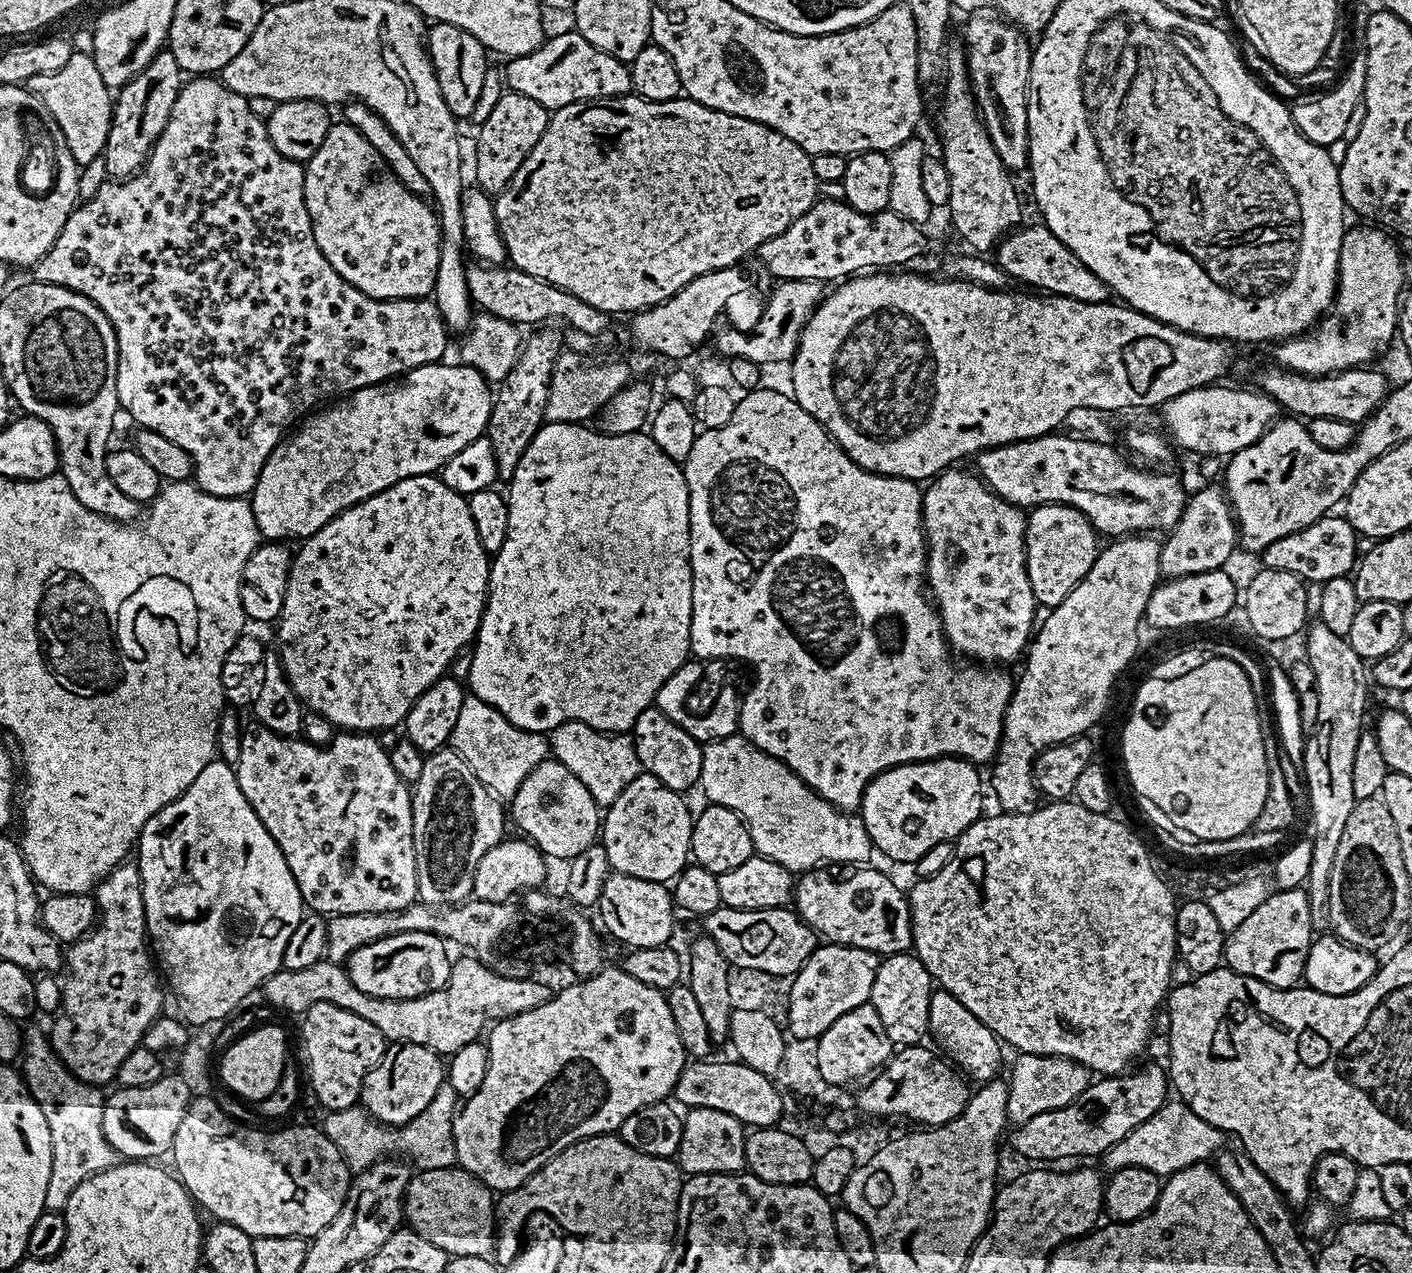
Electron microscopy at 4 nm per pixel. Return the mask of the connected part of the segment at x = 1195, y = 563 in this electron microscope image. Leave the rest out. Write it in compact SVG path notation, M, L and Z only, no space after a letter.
M1202 486L1196 493L1191 493L1184 508L1180 521L1167 533L1166 539L1160 545L1160 574L1164 580L1177 580L1190 574L1202 574L1215 568L1223 569L1224 563L1232 556L1232 551L1238 548L1238 529L1236 518L1232 515L1232 506L1226 499L1226 493L1220 486Z

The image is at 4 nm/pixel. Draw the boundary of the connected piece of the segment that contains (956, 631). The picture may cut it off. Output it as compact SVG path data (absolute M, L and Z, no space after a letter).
M956 471L941 472L922 492L926 584L940 613L944 639L951 651L965 652L968 658L976 662L995 662L1000 666L1008 666L1011 660L1019 661L1025 655L1034 635L1034 625L1037 623L1038 605L1034 590L1030 586L1024 549L1024 531L1028 528L1026 512L1023 507L1003 500L997 492L985 485L979 475L971 471Z

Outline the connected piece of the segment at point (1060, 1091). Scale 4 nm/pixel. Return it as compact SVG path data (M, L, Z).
M1021 1052L1015 1058L1012 1080L1008 1084L1008 1118L1013 1125L1019 1126L1044 1111L1074 1103L1078 1094L1089 1086L1090 1072L1077 1060L1068 1060L1064 1056L1035 1056L1029 1052Z

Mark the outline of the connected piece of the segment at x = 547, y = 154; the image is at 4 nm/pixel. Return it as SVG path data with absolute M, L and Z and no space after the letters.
M629 94L626 96L607 96L605 100L583 100L582 102L574 102L565 108L555 109L555 111L551 113L542 138L538 138L534 150L530 150L530 154L524 159L522 166L518 166L514 178L495 197L494 203L496 206L496 221L500 227L500 233L502 234L504 245L508 251L508 260L510 261L511 267L522 270L526 274L534 274L534 278L545 280L548 284L558 286L562 290L573 292L578 298L582 298L582 302L590 302L590 306L594 306L603 312L609 314L615 314L615 312L629 312L629 314L635 314L642 308L649 308L655 304L661 304L666 298L678 294L678 290L682 290L682 286L686 286L686 282L690 282L702 274L713 272L719 268L731 268L739 265L741 263L739 260L742 259L743 256L748 256L751 252L753 255L753 253L762 246L762 242L766 242L770 238L782 234L782 230L786 230L786 226L790 226L790 222L794 222L799 216L806 214L806 210L810 210L810 206L816 203L818 199L816 188L818 189L818 181L814 174L812 157L802 150L802 146L798 146L790 138L778 134L773 128L767 128L765 124L747 120L741 116L731 116L725 112L707 108L687 98L677 98L675 100L667 100L666 102L654 102L653 100L643 100L641 96L635 94Z

